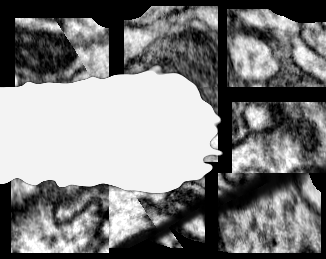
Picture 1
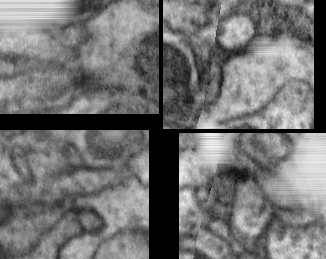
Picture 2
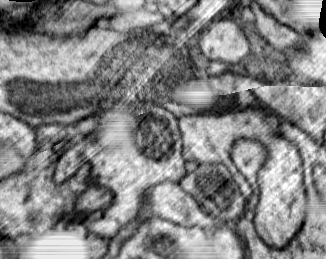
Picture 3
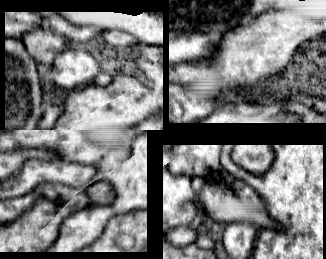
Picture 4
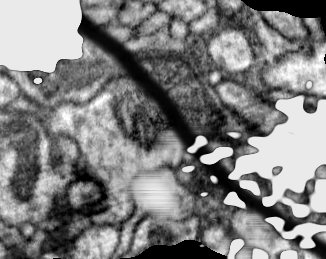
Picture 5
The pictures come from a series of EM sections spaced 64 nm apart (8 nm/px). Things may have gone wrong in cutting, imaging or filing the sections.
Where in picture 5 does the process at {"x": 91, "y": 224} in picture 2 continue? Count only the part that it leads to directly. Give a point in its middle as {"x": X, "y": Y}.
{"x": 85, "y": 193}

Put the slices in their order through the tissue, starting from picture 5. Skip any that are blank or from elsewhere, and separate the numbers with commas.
5, 3, 1, 4, 2

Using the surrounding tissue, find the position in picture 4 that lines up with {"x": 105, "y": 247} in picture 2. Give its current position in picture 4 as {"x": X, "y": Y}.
{"x": 117, "y": 223}

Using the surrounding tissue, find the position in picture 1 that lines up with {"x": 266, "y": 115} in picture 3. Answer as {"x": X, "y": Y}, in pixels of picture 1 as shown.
{"x": 268, "y": 155}

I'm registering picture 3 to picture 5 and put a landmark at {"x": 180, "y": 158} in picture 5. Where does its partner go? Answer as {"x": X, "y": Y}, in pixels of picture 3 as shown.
{"x": 179, "y": 167}

